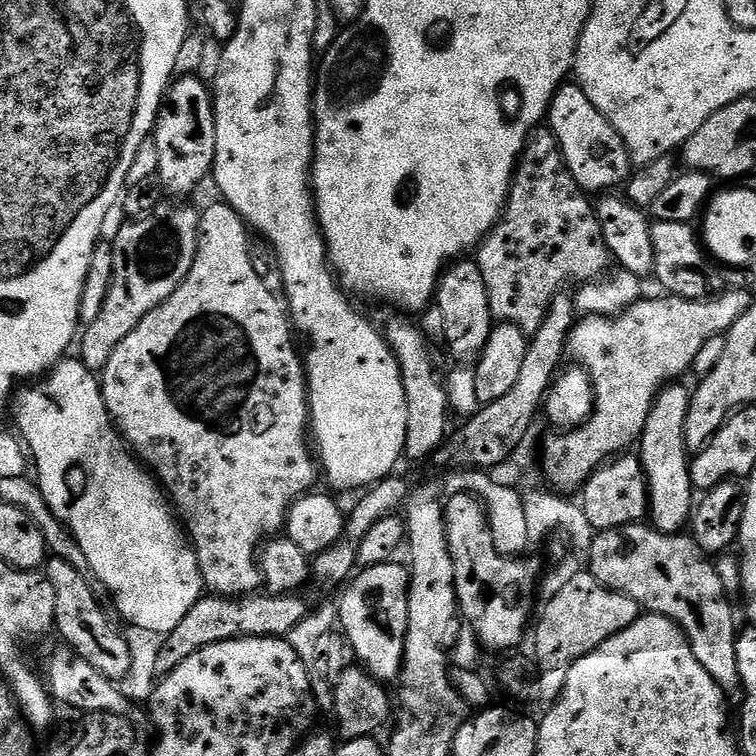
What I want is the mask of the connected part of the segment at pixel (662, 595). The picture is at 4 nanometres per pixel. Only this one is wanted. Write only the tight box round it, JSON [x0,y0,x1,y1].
[586,523,742,701]

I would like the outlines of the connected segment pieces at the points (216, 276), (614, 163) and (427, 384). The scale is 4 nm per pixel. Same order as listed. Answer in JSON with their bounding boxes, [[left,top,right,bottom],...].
[[100,202,318,598],[546,82,634,194],[382,314,450,460]]

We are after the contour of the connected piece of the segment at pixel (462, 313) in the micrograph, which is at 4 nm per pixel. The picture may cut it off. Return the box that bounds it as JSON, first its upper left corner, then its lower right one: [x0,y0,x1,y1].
[434,258,494,362]

